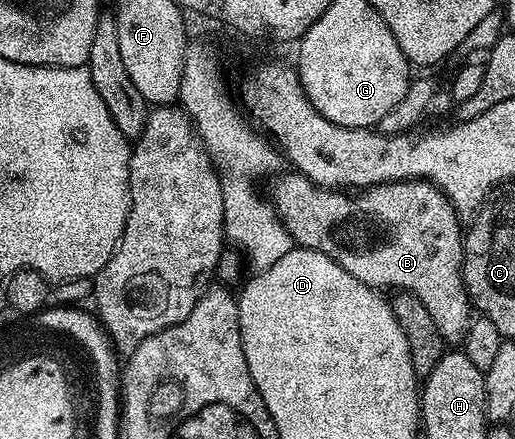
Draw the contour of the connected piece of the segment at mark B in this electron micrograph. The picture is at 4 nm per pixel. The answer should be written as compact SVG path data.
M288 172L273 186L273 196L271 203L281 218L282 224L286 226L287 232L292 236L294 243L300 249L314 250L315 252L323 252L327 256L331 256L331 260L335 260L347 272L351 272L351 276L355 276L355 280L359 280L363 284L373 287L378 292L404 292L419 296L419 300L423 300L427 312L431 312L431 316L435 320L435 328L439 328L439 332L444 336L446 343L460 343L469 331L471 321L471 303L469 301L469 293L465 290L465 277L461 274L461 263L465 261L465 243L463 241L463 225L462 219L459 217L457 209L449 203L449 198L441 191L438 186L432 186L430 182L424 180L410 180L408 182L385 182L381 186L370 186L362 189L352 198L352 193L342 192L337 188L326 188L324 186L316 186L307 176L296 172Z

